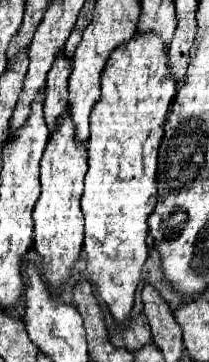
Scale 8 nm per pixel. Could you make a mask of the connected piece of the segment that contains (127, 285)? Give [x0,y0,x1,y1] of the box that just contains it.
[81,33,177,323]

